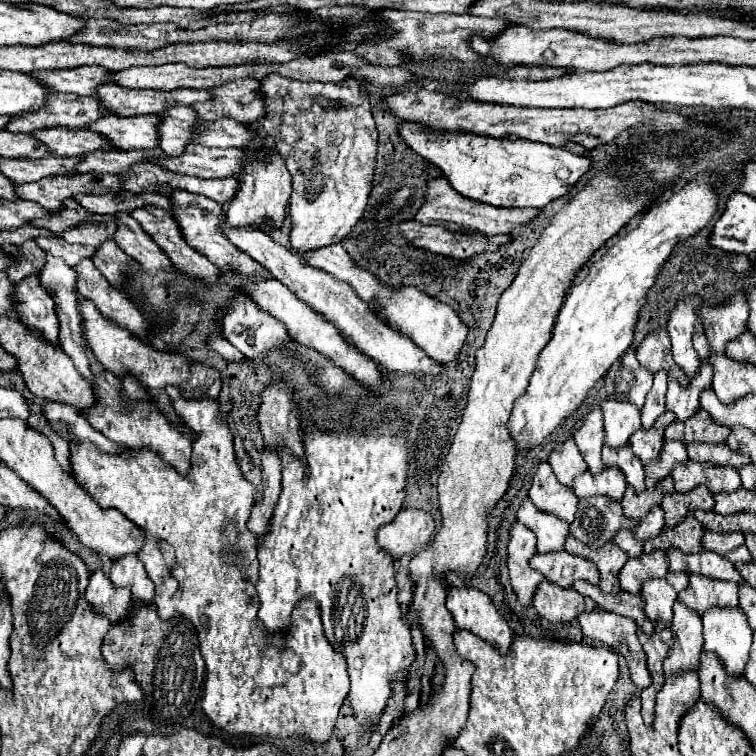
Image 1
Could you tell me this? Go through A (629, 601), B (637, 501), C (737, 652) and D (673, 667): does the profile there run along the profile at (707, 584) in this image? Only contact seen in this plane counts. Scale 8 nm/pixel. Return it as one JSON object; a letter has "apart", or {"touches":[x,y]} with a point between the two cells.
{"A":"apart","B":"apart","C":{"touches":[719,605]},"D":{"touches":[689,608]}}

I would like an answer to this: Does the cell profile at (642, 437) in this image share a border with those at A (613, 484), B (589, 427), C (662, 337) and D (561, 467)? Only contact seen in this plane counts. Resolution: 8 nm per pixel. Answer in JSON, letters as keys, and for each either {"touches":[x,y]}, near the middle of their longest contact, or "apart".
{"A":"apart","B":"apart","C":"apart","D":"apart"}

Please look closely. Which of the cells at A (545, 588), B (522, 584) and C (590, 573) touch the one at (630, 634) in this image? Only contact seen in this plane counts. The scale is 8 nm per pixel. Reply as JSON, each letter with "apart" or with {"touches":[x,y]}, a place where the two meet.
{"A":{"touches":[585,611]},"B":"apart","C":"apart"}

